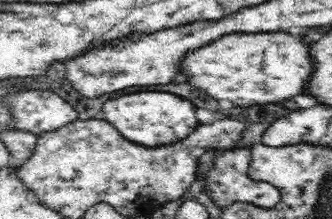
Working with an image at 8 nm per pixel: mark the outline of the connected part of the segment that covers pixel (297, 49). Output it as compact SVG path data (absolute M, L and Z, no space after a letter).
M256 33L224 35L222 39L186 55L182 63L190 85L204 89L214 99L230 99L234 105L264 105L304 93L312 75L310 43L300 35Z

